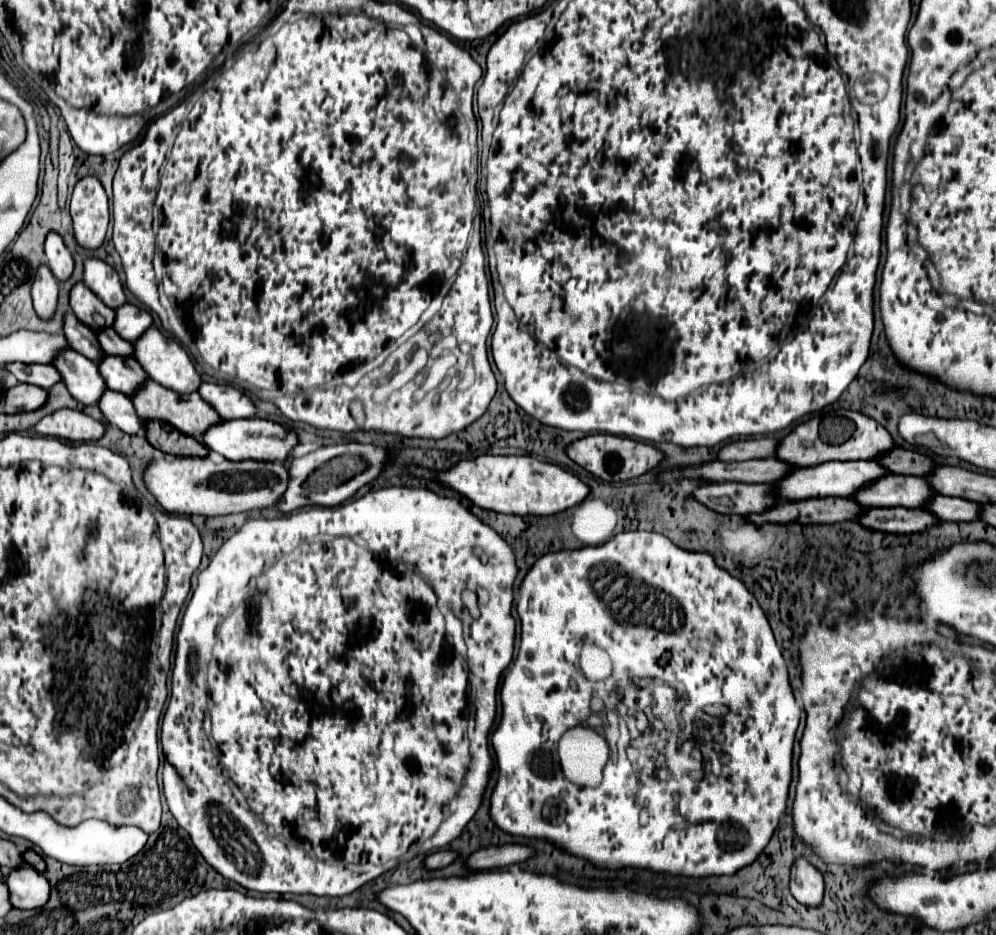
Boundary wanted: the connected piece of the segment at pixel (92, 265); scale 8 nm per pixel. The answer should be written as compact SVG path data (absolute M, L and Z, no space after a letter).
M96 257L84 261L84 285L90 287L112 309L126 303L118 273L108 263Z

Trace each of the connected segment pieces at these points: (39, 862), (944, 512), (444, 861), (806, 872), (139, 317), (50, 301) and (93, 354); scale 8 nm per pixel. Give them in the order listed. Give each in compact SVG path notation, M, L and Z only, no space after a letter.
M28 849L26 853L22 853L22 857L24 857L24 861L28 863L28 865L32 865L36 871L44 871L44 859L38 855L38 853L34 853L32 849Z
M936 495L936 497L930 497L924 509L928 509L932 515L936 515L942 521L972 521L972 519L978 519L980 505L960 497Z
M436 851L436 853L432 853L424 859L424 867L428 871L430 869L440 869L440 867L450 865L454 859L456 859L456 853L452 853L452 851Z
M800 857L790 869L790 891L804 905L818 905L824 893L824 875L806 857Z
M126 303L124 307L116 309L116 319L112 327L122 339L128 339L130 343L134 343L150 325L152 325L152 317L146 309Z
M40 265L40 271L36 271L34 285L32 285L32 299L34 299L34 309L42 319L50 319L56 301L58 301L58 283L52 271L48 271L48 265Z
M66 313L64 315L64 325L62 325L64 335L68 335L68 343L72 349L76 349L78 353L82 353L84 357L92 359L92 361L100 361L102 347L96 339L94 331L88 331L88 327L84 327L84 323L80 323L76 319L76 315Z

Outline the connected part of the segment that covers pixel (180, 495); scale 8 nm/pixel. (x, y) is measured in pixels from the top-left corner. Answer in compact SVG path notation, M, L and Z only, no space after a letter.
M160 455L144 467L144 485L154 499L176 515L232 515L252 509L272 507L284 493L288 471L282 463L256 463L256 461L216 461L208 457L182 457Z

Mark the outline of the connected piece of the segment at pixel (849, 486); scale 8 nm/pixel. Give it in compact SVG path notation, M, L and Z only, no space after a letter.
M832 461L832 463L820 463L816 467L798 467L788 475L788 479L780 479L780 495L788 501L802 501L812 497L848 497L862 485L886 475L886 469L882 469L876 461Z

